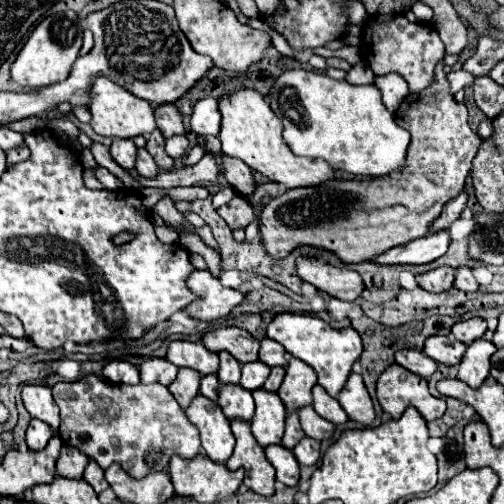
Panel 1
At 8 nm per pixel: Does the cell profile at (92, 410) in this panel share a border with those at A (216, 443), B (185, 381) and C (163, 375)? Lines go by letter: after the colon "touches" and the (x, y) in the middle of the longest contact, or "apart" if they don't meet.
A: touches (197, 429)
B: touches (175, 398)
C: touches (153, 382)

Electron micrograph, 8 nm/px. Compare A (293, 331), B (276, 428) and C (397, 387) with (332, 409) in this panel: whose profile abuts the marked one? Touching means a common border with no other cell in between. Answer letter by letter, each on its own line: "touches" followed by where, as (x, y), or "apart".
A: touches (325, 390)
B: apart
C: apart

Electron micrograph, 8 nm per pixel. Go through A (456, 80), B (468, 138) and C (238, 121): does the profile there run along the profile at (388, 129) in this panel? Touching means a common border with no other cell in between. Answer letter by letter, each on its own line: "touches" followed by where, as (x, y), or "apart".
A: apart
B: touches (406, 149)
C: touches (287, 143)

